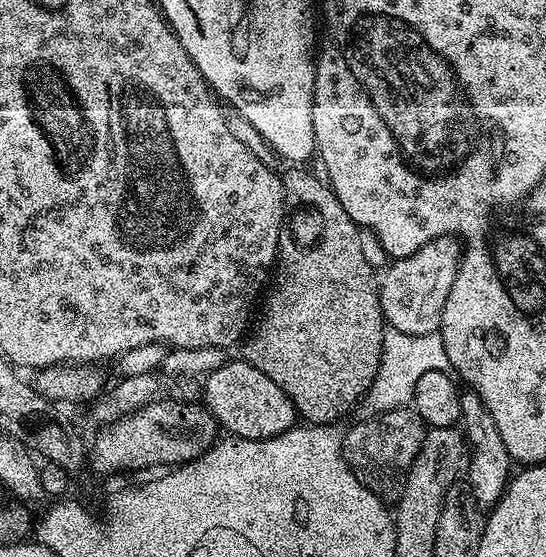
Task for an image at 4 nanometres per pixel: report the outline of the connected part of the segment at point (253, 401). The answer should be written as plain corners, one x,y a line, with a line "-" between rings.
237,359
237,361
225,360
217,370
203,378
204,400
203,404
210,410
218,422
219,428
224,429
225,434
241,441
265,441
267,437
277,437
285,433
287,429
297,424
298,414
294,403
258,367
254,367
249,361

